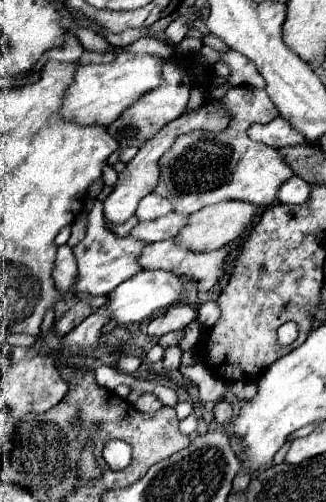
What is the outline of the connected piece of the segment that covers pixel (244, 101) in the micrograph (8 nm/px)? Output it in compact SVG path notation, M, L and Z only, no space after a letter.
M240 85L228 89L222 97L222 103L230 107L230 127L218 135L194 133L184 135L174 143L166 155L160 159L162 179L154 189L160 195L166 195L174 203L174 211L192 215L194 211L214 205L224 199L238 199L256 203L256 206L272 205L278 199L280 187L294 177L292 167L274 147L268 147L260 141L248 137L248 127L254 123L270 123L280 117L276 105L270 101L266 91L254 89L250 85Z

